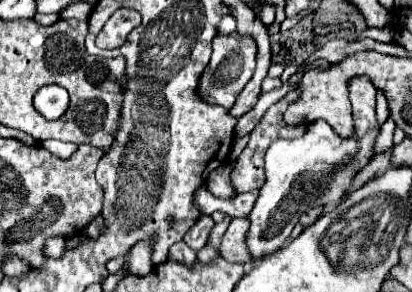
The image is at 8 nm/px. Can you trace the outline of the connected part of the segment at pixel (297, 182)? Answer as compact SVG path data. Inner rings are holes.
M366 77L350 81L350 101L356 125L354 139L338 139L338 135L334 135L334 131L330 131L326 123L318 121L308 125L306 135L290 141L278 139L268 147L266 183L260 189L260 197L256 199L254 209L248 215L250 229L246 233L246 245L248 253L252 255L252 261L276 253L288 241L302 213L318 205L334 205L348 189L354 175L372 159L374 139L380 131L374 115L376 89Z

